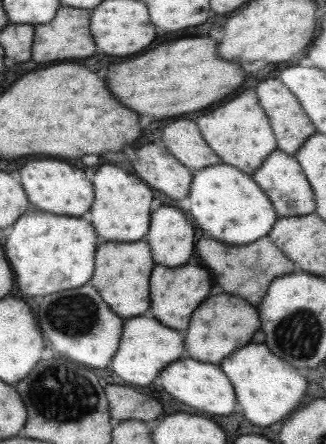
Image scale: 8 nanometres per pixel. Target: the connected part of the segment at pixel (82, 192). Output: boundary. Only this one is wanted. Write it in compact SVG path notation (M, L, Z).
M40 159L40 161L24 163L20 167L20 185L28 201L34 207L48 213L80 217L90 209L90 203L92 203L92 185L88 179L84 179L84 171L62 161Z

